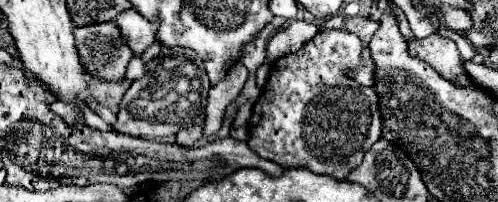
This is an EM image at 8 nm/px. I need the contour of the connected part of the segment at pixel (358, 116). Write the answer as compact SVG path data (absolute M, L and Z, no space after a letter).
M318 31L302 49L280 57L270 65L270 77L252 107L248 123L250 139L248 147L268 161L276 161L284 169L306 167L318 175L330 175L334 179L346 179L356 165L360 165L364 153L380 139L382 119L378 113L378 97L372 87L362 87L346 77L346 69L360 65L362 43L354 33L346 31Z

